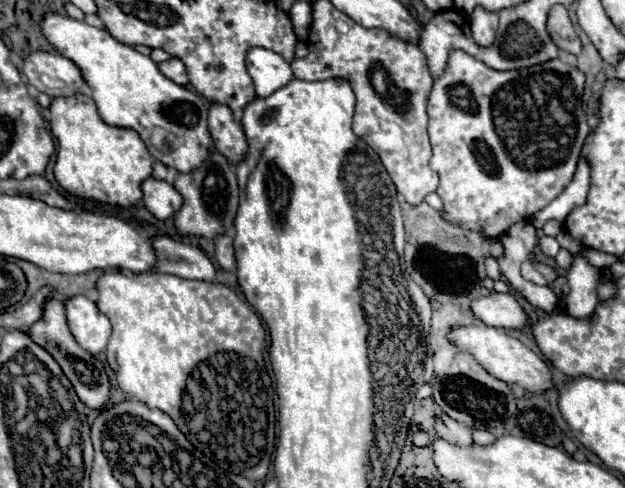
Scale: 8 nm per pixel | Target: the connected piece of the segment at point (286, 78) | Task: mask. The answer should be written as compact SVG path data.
M252 48L246 54L246 70L256 86L256 96L270 96L278 88L286 86L294 74L290 62L280 54L266 48Z

